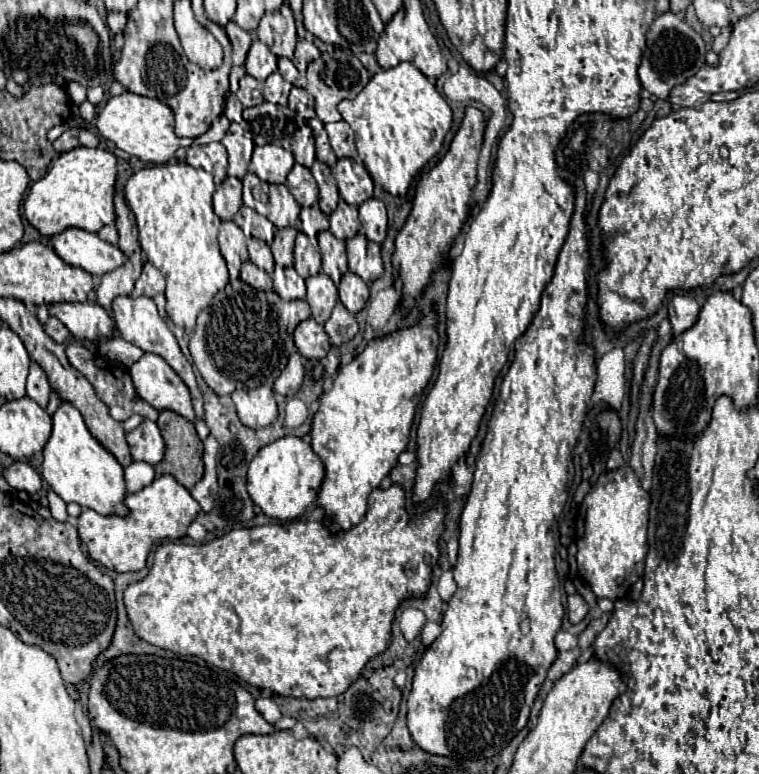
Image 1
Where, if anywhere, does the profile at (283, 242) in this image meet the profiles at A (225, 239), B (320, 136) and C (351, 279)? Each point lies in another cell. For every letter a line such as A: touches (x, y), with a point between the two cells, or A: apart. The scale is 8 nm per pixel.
A: apart
B: apart
C: apart

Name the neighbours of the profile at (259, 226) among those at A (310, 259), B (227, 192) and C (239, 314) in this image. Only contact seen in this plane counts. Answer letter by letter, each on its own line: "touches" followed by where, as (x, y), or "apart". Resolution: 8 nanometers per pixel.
A: apart
B: touches (237, 211)
C: apart

